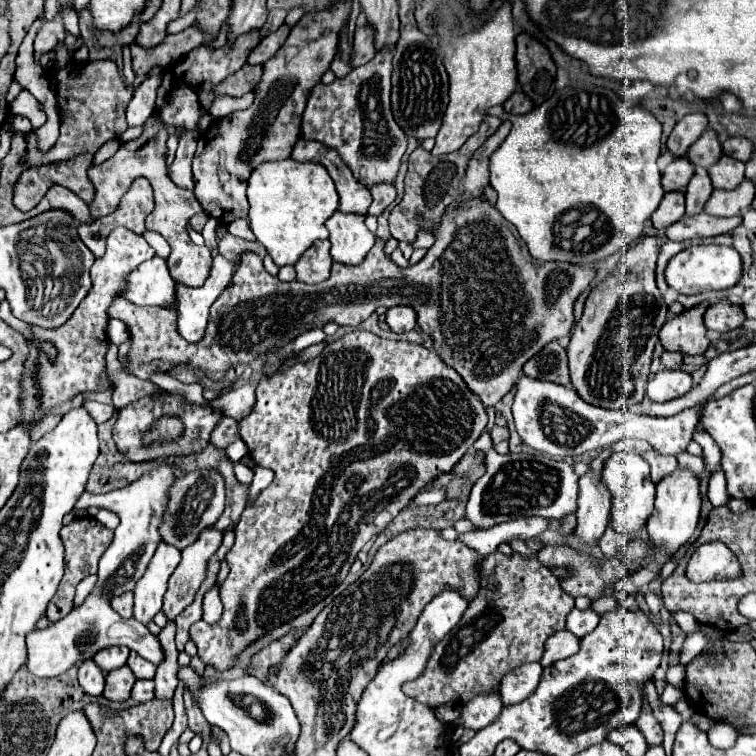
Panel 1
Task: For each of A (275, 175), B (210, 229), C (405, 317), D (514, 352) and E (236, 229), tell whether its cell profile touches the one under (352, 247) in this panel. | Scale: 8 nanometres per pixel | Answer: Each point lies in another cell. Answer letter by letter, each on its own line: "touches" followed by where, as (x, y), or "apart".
A: touches (325, 225)
B: apart
C: apart
D: touches (360, 262)
E: apart

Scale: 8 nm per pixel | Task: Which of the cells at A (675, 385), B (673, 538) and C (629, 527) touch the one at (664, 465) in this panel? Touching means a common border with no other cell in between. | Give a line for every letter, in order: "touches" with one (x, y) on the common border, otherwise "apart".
A: apart
B: touches (665, 476)
C: touches (649, 469)

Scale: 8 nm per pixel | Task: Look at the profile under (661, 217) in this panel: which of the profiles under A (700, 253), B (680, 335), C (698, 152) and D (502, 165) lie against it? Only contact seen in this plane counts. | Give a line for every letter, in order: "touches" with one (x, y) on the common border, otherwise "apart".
A: apart
B: apart
C: apart
D: touches (658, 206)

